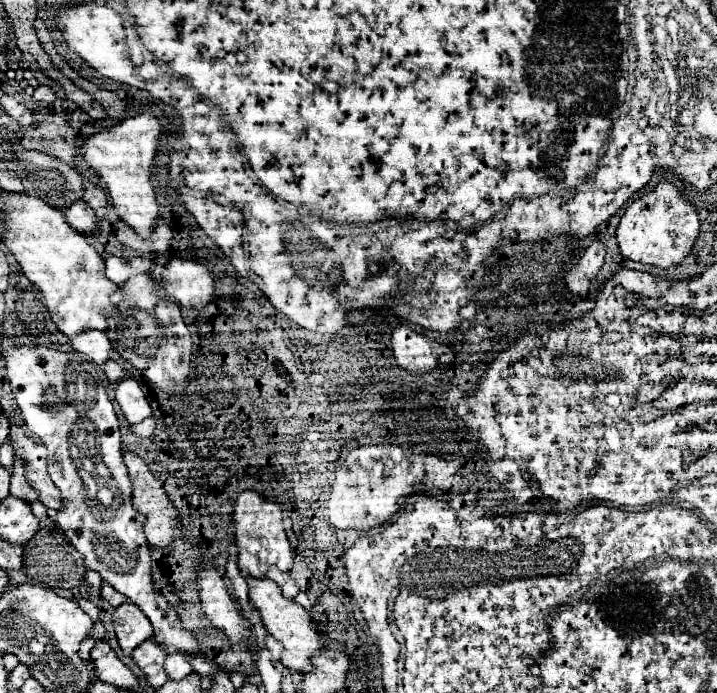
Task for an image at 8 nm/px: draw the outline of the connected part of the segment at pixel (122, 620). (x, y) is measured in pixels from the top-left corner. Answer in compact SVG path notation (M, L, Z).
M132 602L120 604L114 610L112 618L114 618L116 638L118 638L124 654L132 654L136 644L152 638L152 634L154 634L154 630L152 630L148 618L144 616L144 612L138 606L134 606Z

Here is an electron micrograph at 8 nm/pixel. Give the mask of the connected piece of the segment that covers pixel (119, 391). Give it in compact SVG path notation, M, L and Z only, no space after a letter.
M134 378L122 380L116 386L116 400L118 400L128 424L138 424L144 418L154 414L146 396L144 396L144 392L142 392L142 384Z

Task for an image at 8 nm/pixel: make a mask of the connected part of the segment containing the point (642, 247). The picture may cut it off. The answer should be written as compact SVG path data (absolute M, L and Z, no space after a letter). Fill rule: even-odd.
M660 180L654 190L642 194L626 208L616 228L616 238L624 258L668 268L672 264L680 264L684 256L690 254L690 248L698 236L698 228L698 208L686 200L674 182Z

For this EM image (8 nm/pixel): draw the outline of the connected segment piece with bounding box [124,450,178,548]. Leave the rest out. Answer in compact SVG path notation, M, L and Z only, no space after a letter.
M124 450L124 464L128 468L130 482L132 482L132 506L138 512L144 514L144 518L146 518L146 522L144 522L144 534L146 534L150 546L160 546L160 548L172 546L172 540L178 536L174 532L176 512L174 512L174 506L168 502L168 496L164 494L162 484L152 476L152 472L148 470L148 464L138 454L134 454L130 450Z

